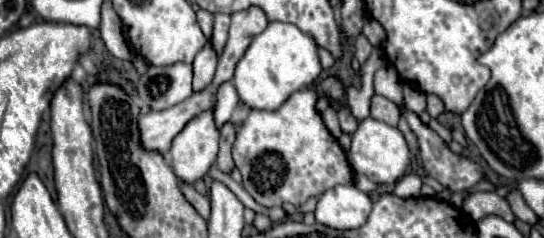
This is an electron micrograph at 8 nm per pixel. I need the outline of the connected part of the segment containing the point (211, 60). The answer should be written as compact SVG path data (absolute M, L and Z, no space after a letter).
M206 44L204 50L200 50L200 54L196 54L196 58L192 62L192 70L194 70L192 88L194 88L194 92L202 92L204 88L208 88L212 84L216 64L218 64L216 52L210 48L210 44Z

